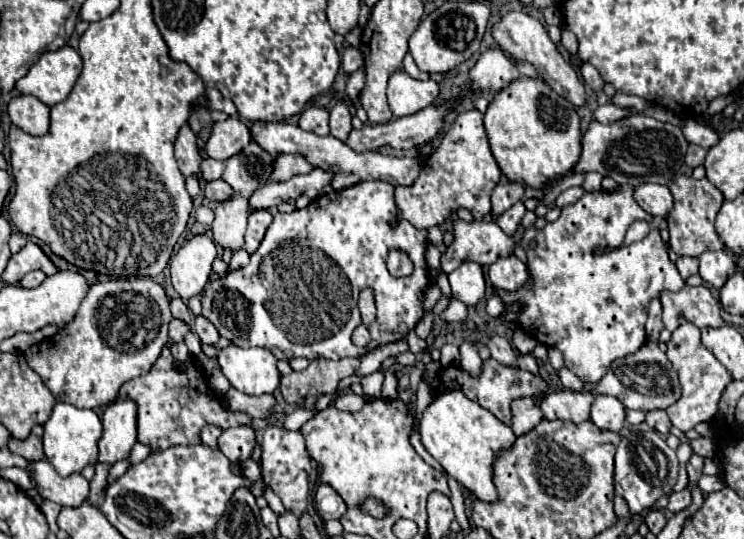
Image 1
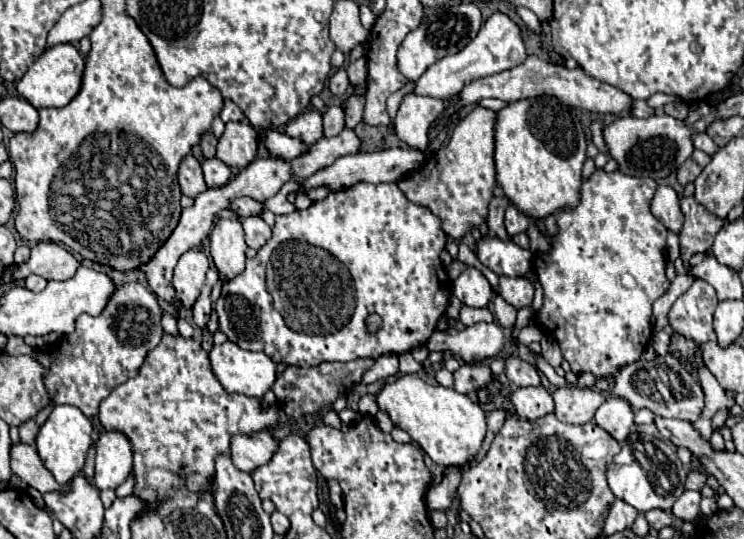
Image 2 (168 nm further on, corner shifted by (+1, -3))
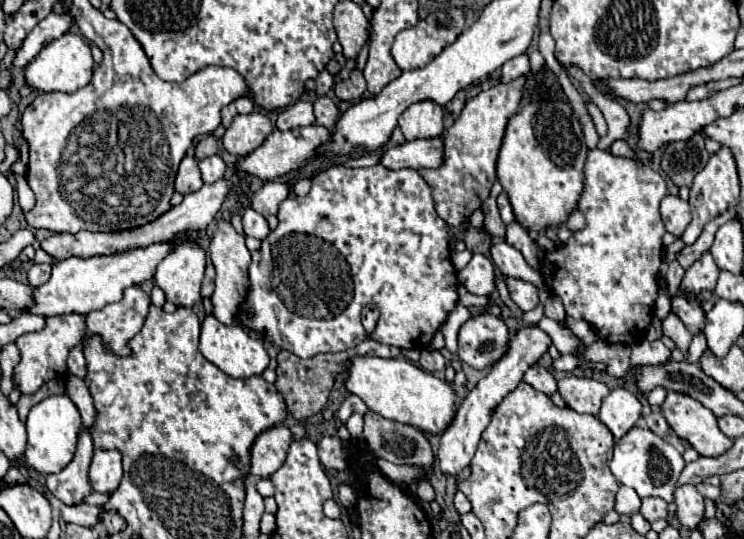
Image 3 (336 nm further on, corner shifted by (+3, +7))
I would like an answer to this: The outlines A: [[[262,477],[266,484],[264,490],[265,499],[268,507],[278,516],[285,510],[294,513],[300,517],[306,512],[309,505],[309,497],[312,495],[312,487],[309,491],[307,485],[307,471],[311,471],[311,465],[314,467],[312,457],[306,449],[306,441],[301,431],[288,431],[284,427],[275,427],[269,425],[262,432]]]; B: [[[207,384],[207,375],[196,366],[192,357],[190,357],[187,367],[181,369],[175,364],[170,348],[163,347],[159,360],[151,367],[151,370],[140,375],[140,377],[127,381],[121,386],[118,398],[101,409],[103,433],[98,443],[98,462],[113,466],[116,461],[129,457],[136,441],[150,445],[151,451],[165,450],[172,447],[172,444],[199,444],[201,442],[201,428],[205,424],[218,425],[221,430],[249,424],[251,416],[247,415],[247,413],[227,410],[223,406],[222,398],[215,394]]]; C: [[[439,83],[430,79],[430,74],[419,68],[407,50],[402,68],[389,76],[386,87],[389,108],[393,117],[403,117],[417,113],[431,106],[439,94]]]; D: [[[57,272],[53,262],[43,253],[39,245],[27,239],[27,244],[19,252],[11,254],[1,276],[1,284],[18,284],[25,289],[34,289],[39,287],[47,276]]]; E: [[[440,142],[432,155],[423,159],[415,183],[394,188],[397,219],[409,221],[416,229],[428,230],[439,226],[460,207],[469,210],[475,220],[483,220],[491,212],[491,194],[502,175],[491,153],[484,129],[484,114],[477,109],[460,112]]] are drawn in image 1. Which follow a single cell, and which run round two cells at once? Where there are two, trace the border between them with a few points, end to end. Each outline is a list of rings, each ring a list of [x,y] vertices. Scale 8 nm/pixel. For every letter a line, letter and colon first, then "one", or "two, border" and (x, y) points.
A: two, border (267, 487), (279, 498), (285, 509)
B: two, border (118, 398), (128, 397), (136, 405), (138, 440)
C: two, border (402, 67), (415, 78), (429, 79)
D: two, border (48, 275), (40, 269), (29, 270), (18, 281), (18, 284)
E: one

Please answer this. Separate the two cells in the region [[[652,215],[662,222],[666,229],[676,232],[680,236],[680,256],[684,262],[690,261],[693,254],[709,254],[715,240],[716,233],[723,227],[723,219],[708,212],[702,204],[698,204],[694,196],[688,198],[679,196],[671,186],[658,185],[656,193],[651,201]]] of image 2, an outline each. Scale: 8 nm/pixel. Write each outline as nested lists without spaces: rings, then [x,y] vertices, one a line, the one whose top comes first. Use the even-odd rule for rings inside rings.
[[[658,185],[651,201],[652,215],[662,222],[666,229],[679,234],[684,222],[680,196],[671,186]]]
[[[680,196],[684,222],[680,236],[680,256],[684,262],[690,261],[693,254],[709,254],[716,233],[723,227],[723,219],[708,212],[702,204],[698,204],[694,196]]]

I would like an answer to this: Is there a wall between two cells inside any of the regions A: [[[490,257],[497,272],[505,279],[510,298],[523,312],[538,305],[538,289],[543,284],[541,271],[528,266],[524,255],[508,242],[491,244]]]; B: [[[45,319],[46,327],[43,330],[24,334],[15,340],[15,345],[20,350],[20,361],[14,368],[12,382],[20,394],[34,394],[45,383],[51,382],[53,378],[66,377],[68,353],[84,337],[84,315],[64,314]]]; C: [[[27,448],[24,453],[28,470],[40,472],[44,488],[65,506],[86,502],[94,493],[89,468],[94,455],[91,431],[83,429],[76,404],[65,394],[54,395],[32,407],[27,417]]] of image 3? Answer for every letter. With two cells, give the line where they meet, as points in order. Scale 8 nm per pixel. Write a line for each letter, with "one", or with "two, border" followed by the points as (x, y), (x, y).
A: two, border (504, 278), (506, 276), (520, 277), (526, 281), (531, 281), (537, 286)
B: one
C: two, border (82, 428), (77, 438), (75, 452), (69, 462), (59, 471), (48, 473), (43, 478)

